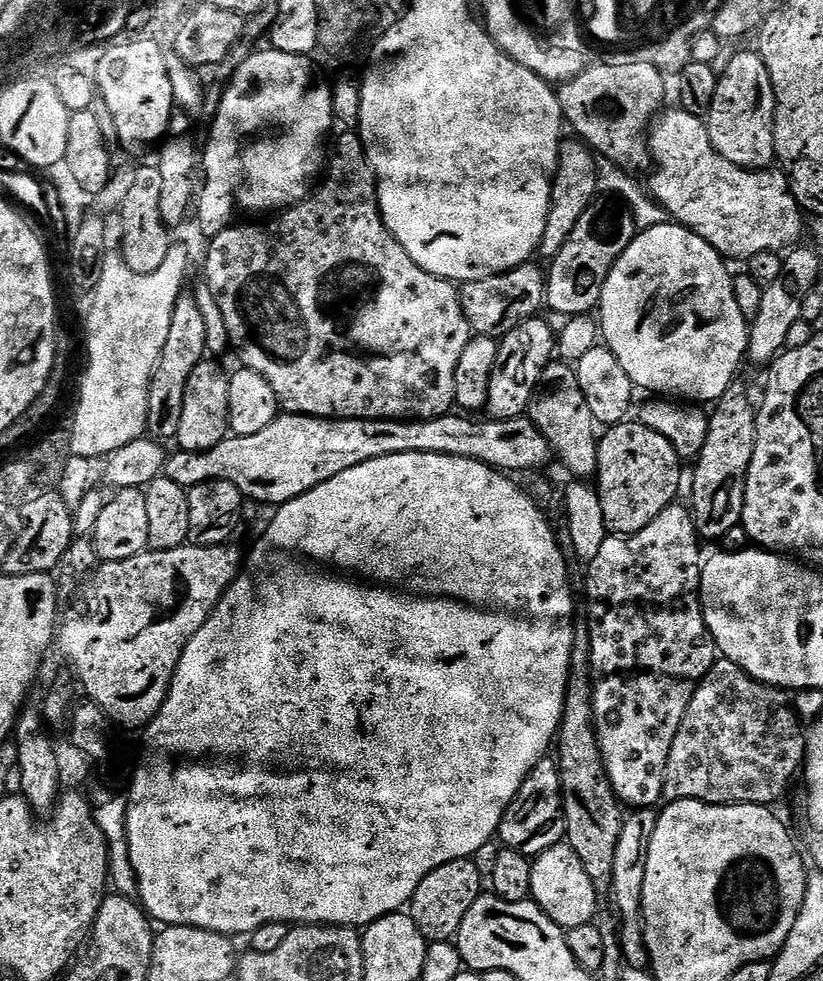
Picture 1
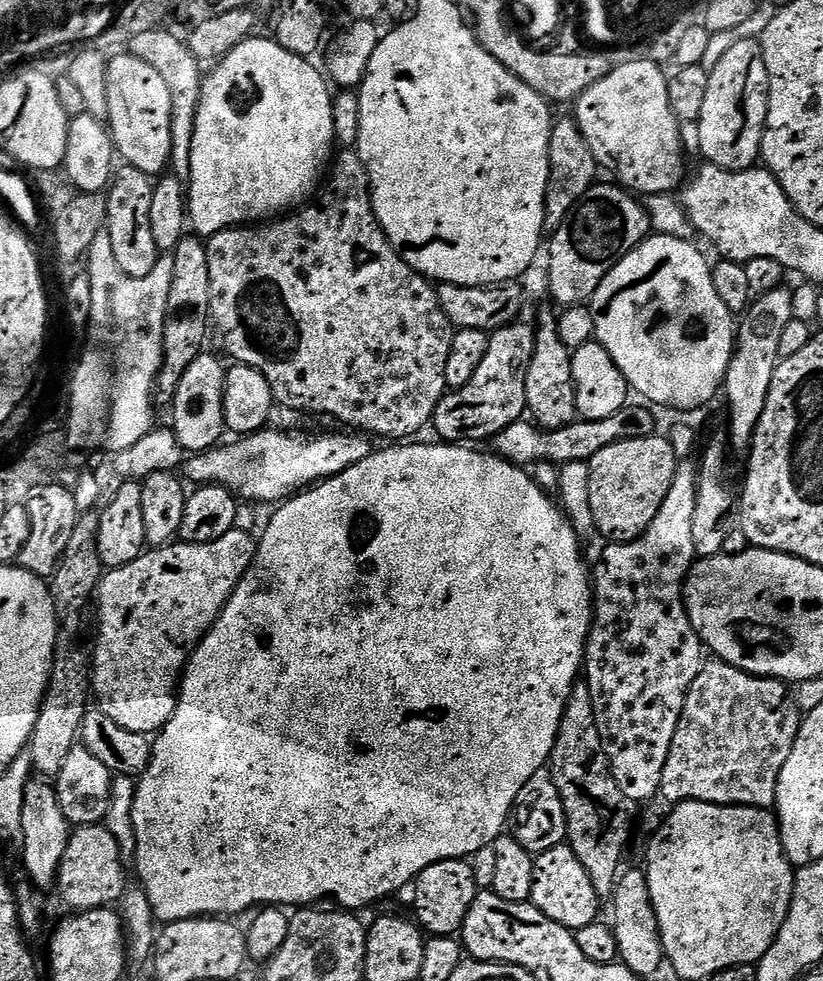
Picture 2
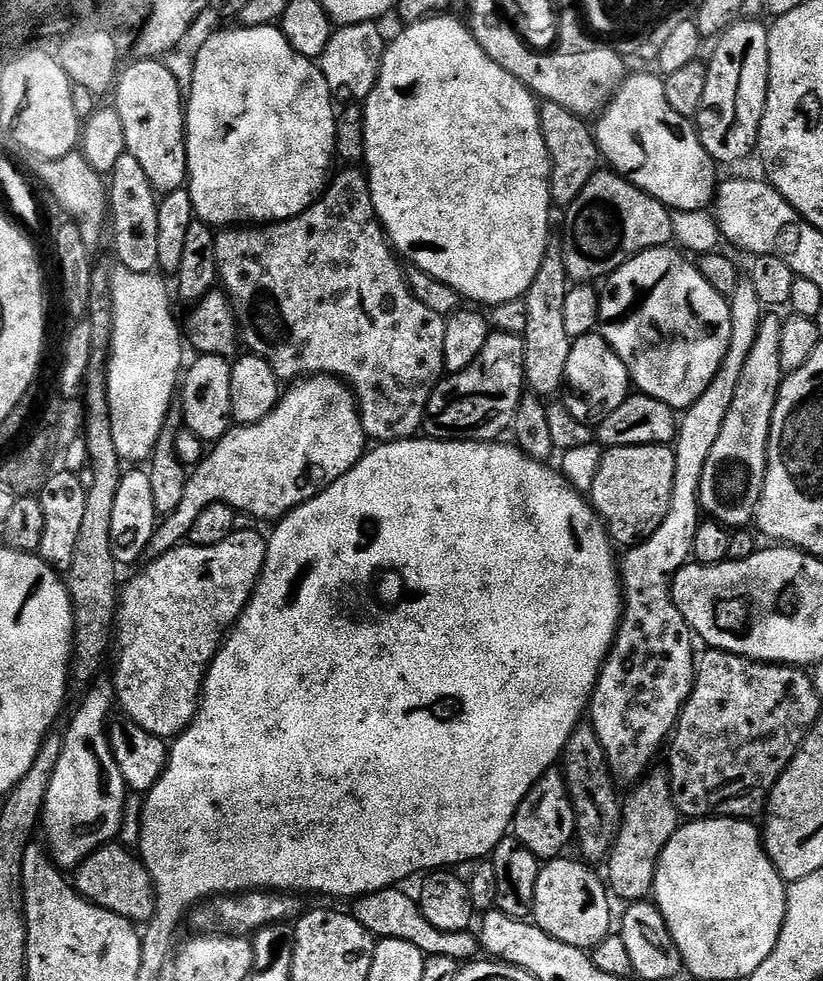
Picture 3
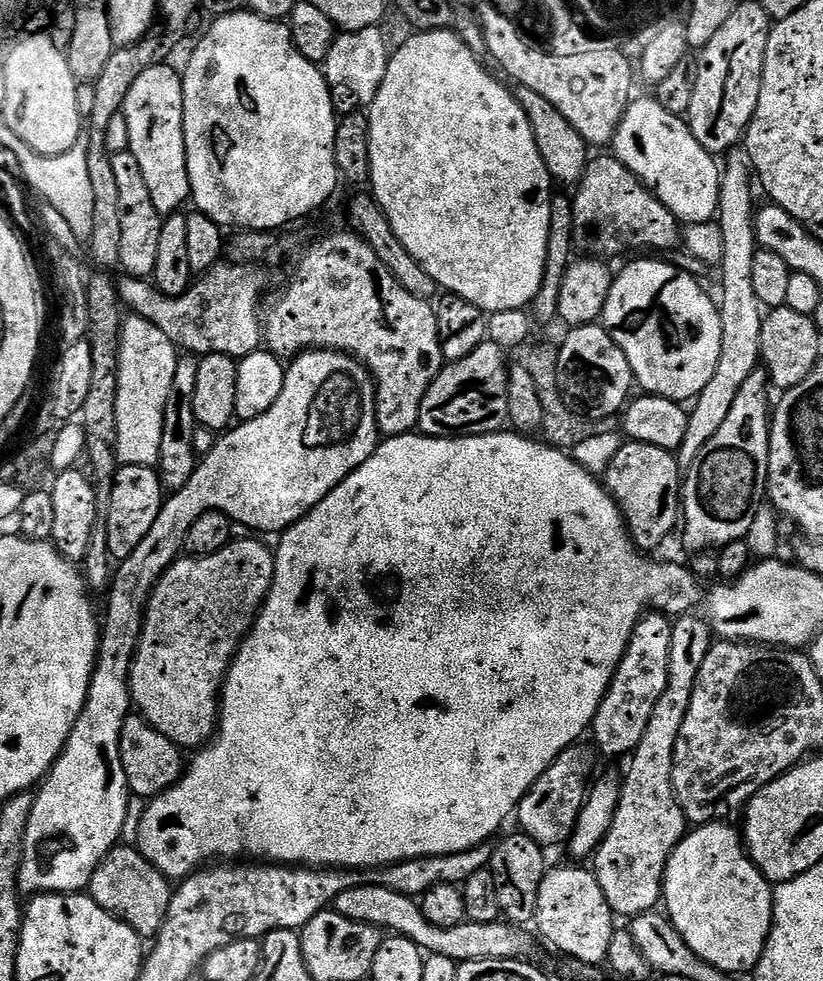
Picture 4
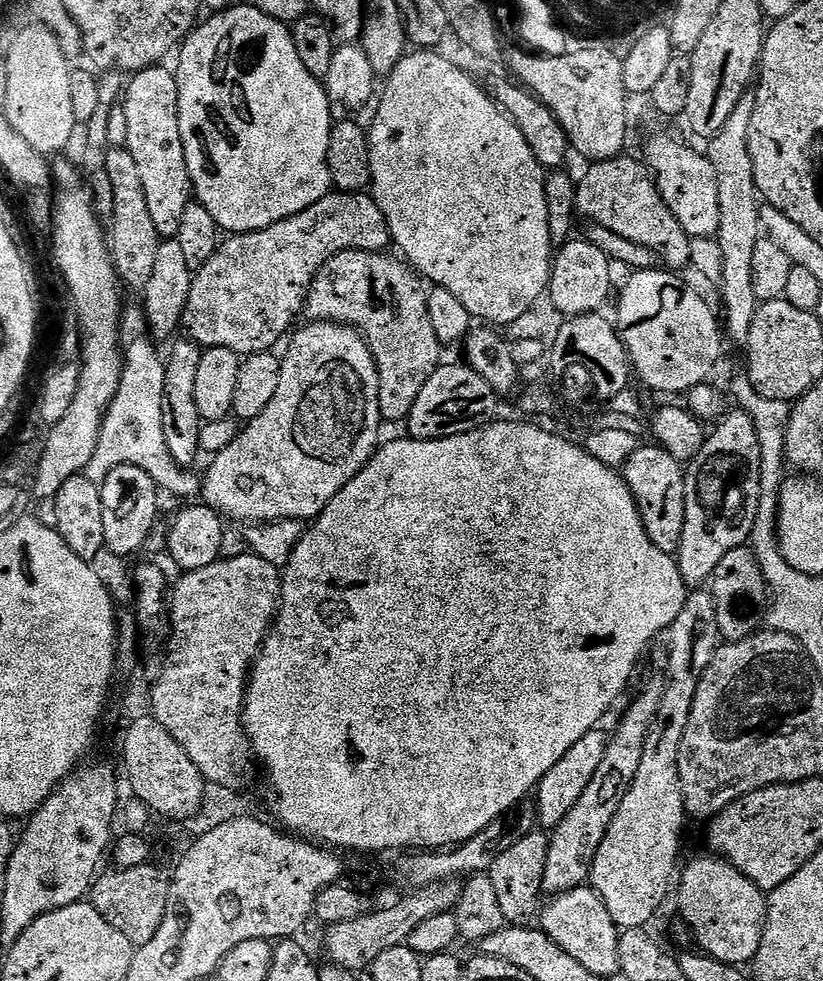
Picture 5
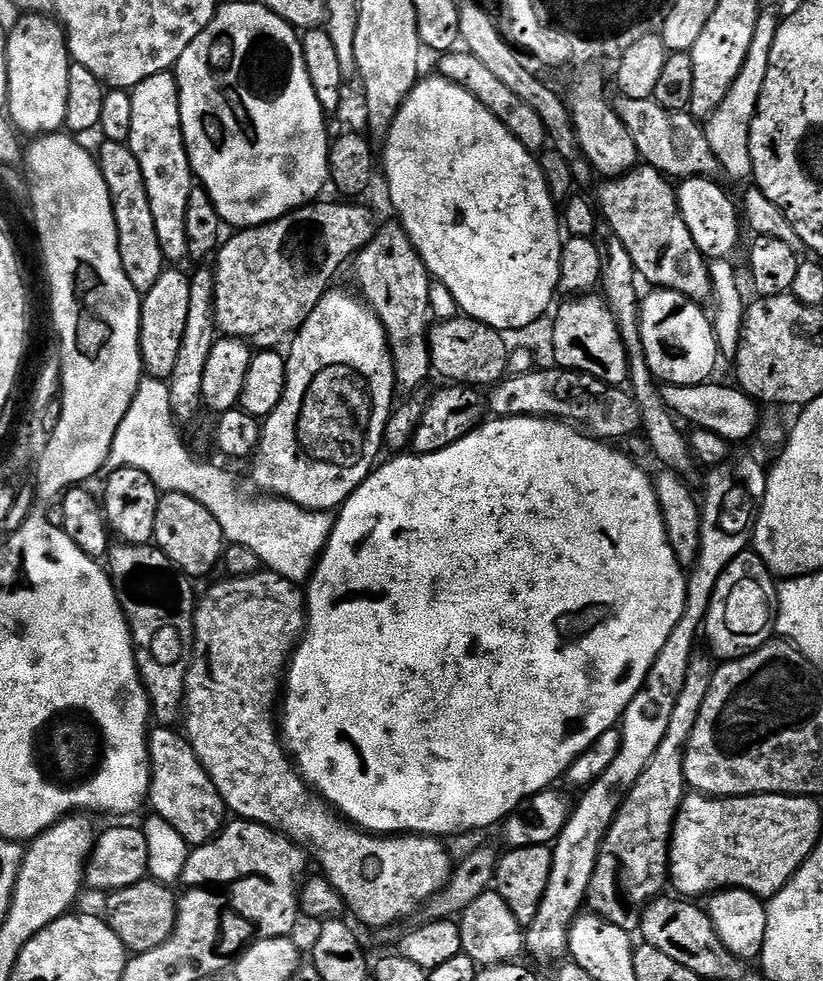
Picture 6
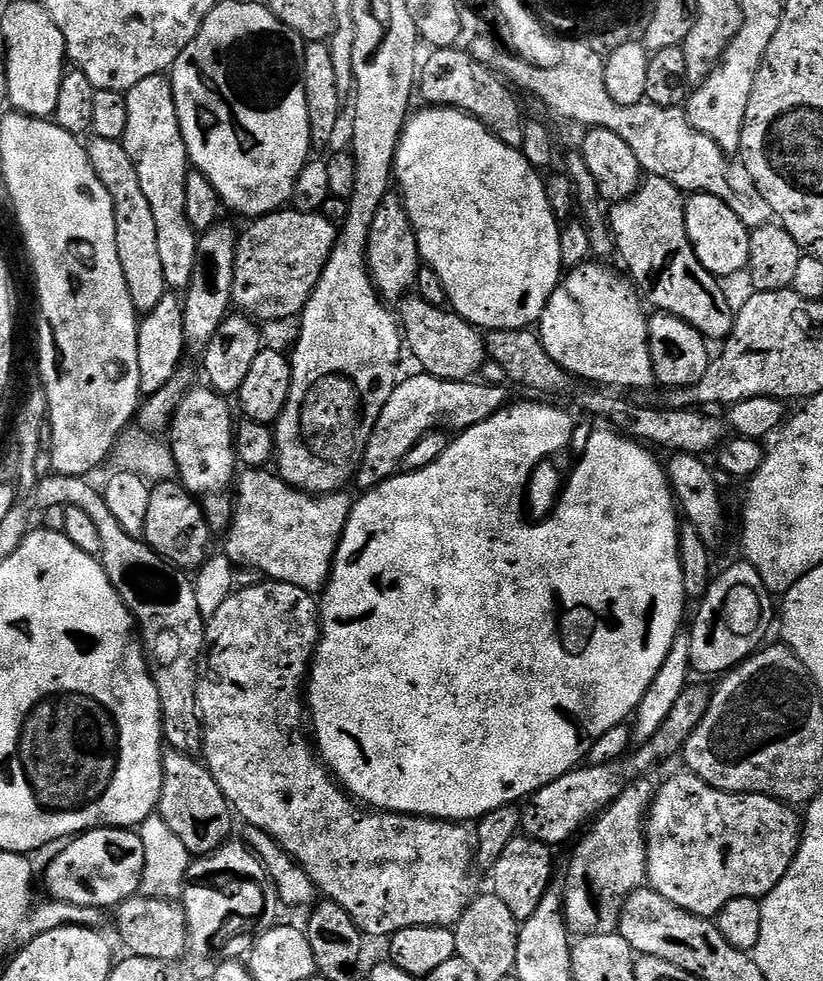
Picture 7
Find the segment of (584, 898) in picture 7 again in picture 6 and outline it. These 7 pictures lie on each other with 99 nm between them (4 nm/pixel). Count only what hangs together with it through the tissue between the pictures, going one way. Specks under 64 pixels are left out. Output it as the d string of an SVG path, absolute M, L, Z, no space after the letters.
M693 655L688 666L688 677L678 694L678 700L674 706L674 714L670 714L670 724L666 726L666 734L662 742L658 742L658 750L654 750L654 758L642 770L638 782L629 790L624 801L620 803L616 817L612 819L612 825L608 827L608 833L600 844L600 853L594 866L594 874L590 878L586 904L595 915L601 916L606 922L618 926L632 934L639 929L640 917L638 910L650 900L655 900L665 891L668 875L668 842L672 833L672 823L676 820L676 811L686 795L684 783L684 749L690 734L694 730L694 722L702 710L702 702L706 698L706 690L712 681L714 660L711 655Z

